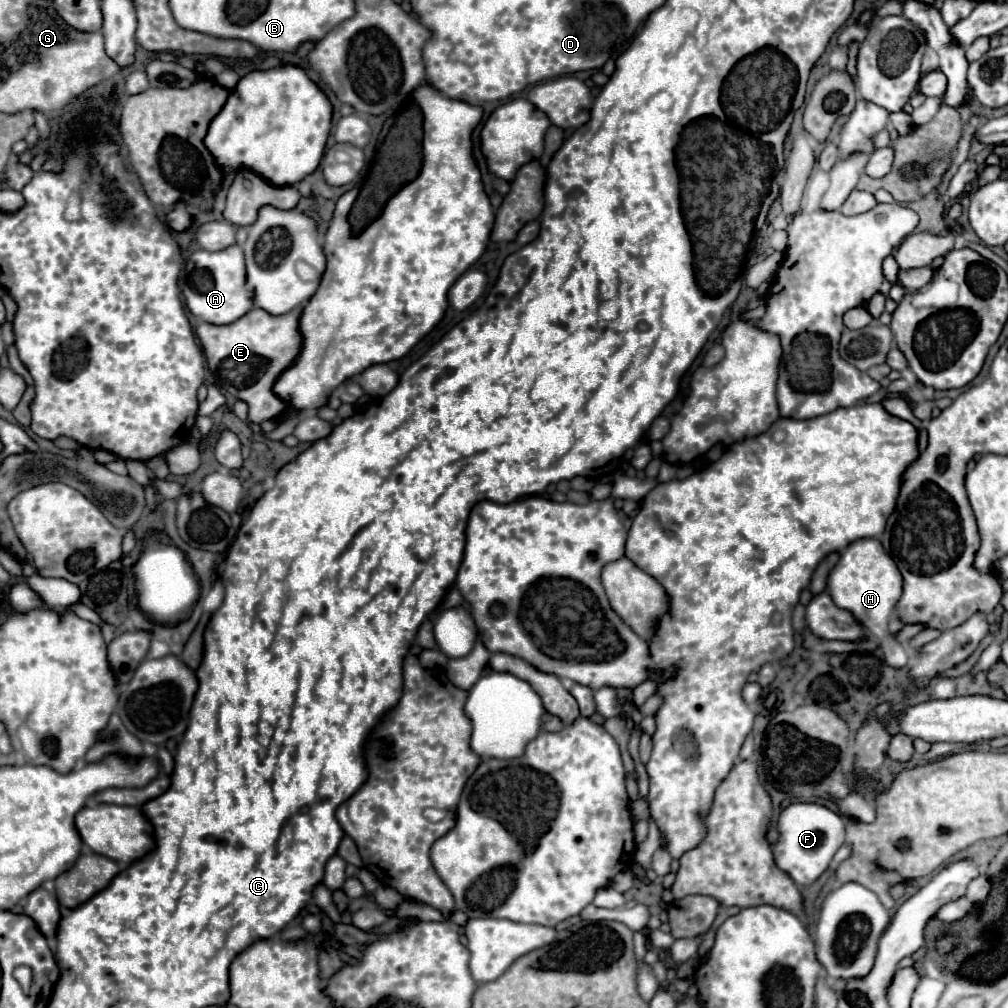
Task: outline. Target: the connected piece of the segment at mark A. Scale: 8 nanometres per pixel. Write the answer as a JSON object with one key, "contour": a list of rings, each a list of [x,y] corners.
{"contour":[[[239,245],[215,253],[195,251],[185,269],[189,273],[189,281],[183,285],[185,305],[197,319],[211,325],[229,325],[253,307],[253,289],[247,285],[245,257]]]}

